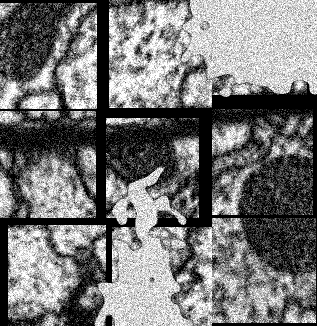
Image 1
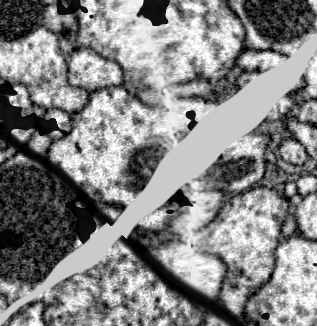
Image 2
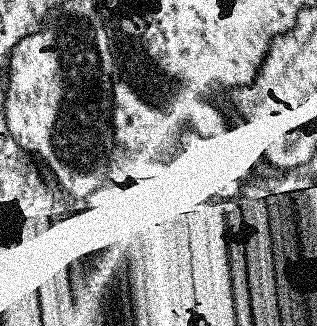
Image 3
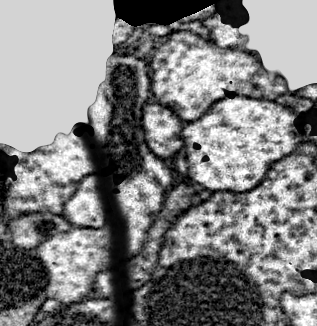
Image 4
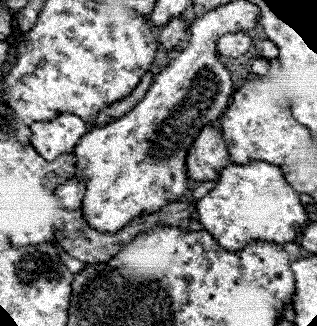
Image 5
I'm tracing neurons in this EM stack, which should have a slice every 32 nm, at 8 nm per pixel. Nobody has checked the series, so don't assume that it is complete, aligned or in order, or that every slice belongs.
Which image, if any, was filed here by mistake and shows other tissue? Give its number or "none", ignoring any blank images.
3

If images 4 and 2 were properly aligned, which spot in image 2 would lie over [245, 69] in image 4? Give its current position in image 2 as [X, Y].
[255, 274]

